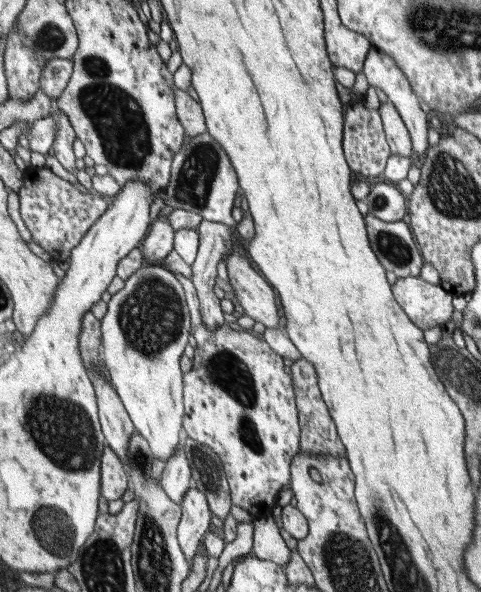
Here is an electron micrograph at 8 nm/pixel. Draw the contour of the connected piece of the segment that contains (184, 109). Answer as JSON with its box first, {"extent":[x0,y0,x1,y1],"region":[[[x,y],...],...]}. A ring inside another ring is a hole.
{"extent":[174,86,207,138],"region":[[[174,86],[176,113],[183,125],[184,134],[187,138],[193,138],[207,133],[205,117],[201,103],[195,101],[188,92]]]}

